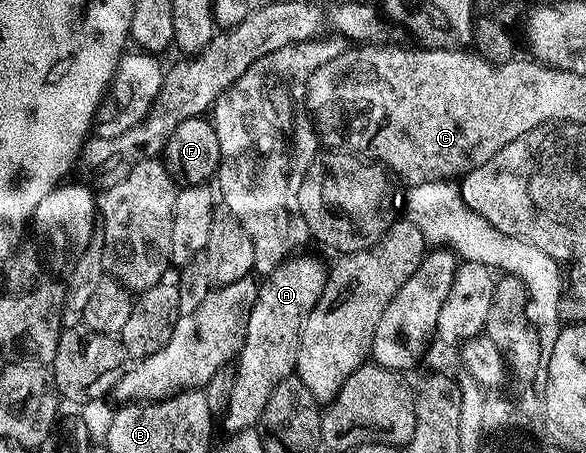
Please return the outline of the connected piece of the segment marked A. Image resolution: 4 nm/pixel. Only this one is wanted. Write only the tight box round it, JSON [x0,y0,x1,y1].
[224,254,328,431]

